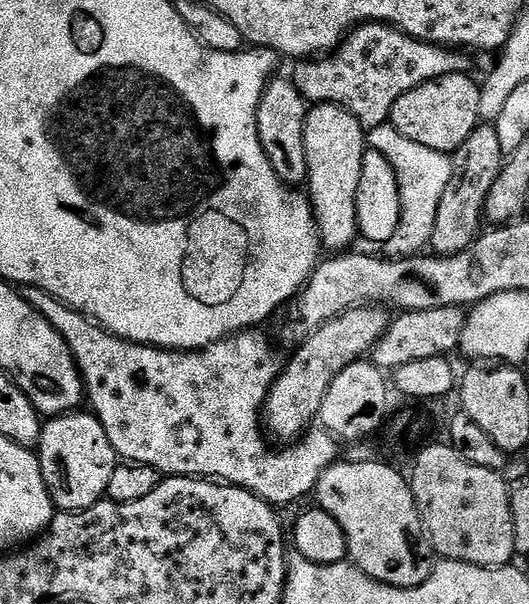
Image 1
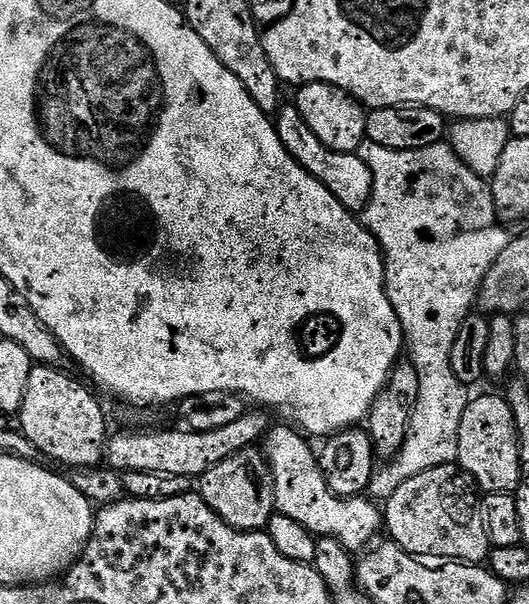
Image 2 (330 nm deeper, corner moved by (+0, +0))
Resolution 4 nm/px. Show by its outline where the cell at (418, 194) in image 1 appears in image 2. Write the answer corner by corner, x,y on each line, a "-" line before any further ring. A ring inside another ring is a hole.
365,138
360,143
358,154
362,158
362,162
366,162
366,166
372,175
372,197
363,210
362,223
365,228
370,230
370,234
374,234
374,238
379,242
380,248
384,252
386,294
390,298
390,306
394,306
394,314
398,314
398,322
404,331
407,357
414,366
414,370
418,370
418,402
412,415
406,442
400,453
383,465
384,469
381,472
380,469
373,471
372,481
367,491
367,495
373,501
387,502
394,494
394,490
398,490
398,486
402,486
402,482
406,482
426,470
434,470
438,466
455,464
458,461
458,426
462,426
462,414
466,414
466,406
470,399
470,388
469,385
458,382
458,378
454,378
454,369
450,367
450,353
454,350
454,342
458,339
458,330
461,328
462,322
468,316
473,315
474,309
477,307
480,287
490,270
490,266
494,266
494,262
498,262
498,254
502,254
502,250
506,250
510,232
496,218
492,190
486,183
485,177
474,174
474,170
470,170
470,166
466,166
466,162
462,162
462,158
458,158
458,154
454,154
451,144
441,142
434,146
426,146
422,150
390,150
386,146
378,146
378,142
370,142

